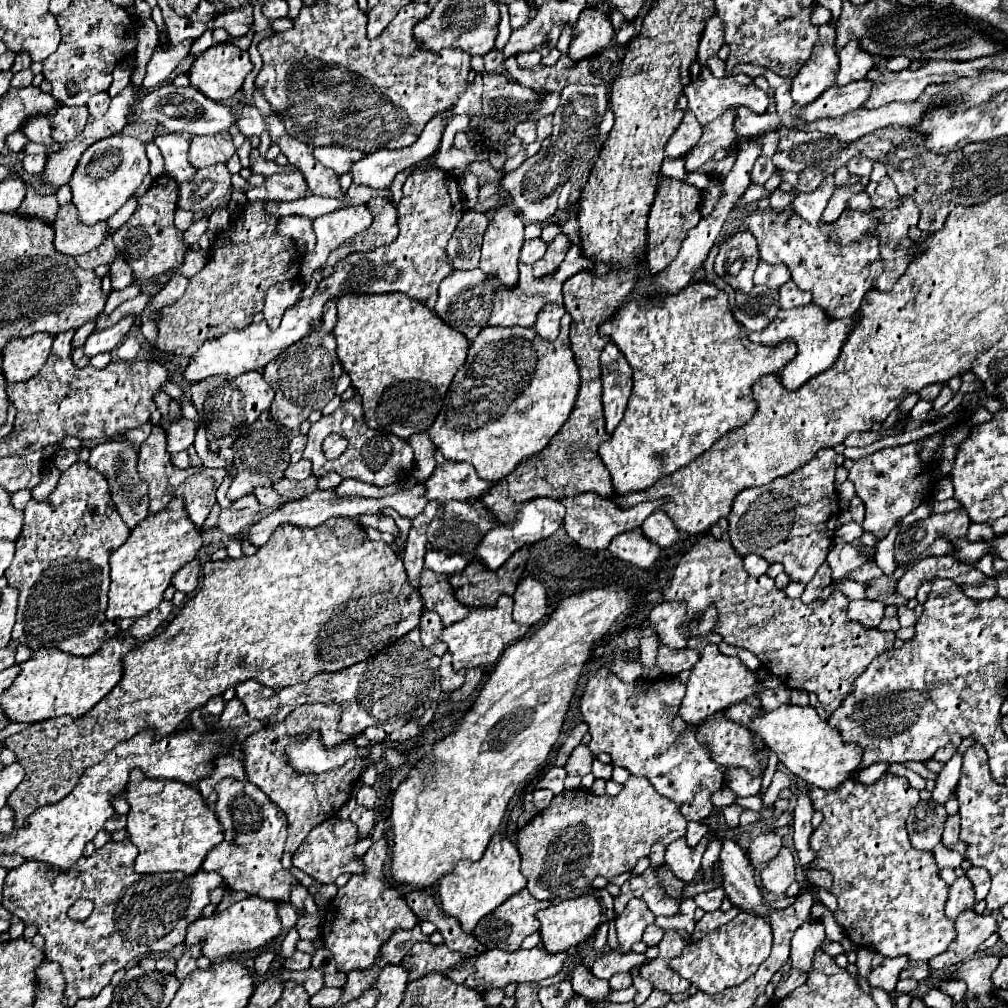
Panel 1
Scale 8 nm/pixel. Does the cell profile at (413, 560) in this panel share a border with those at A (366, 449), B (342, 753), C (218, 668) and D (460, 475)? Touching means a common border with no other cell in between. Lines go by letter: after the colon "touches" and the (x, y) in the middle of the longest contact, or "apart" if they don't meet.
A: apart
B: apart
C: touches (407, 575)
D: touches (435, 500)

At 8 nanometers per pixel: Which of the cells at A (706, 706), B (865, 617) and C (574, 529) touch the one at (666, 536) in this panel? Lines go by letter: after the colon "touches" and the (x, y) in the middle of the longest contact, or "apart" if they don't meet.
A: apart
B: apart
C: touches (650, 514)

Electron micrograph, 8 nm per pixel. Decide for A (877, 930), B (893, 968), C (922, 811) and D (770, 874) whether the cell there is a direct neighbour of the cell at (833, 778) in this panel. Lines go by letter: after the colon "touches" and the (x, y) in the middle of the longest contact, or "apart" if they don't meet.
A: touches (830, 790)
B: apart
C: apart
D: apart

